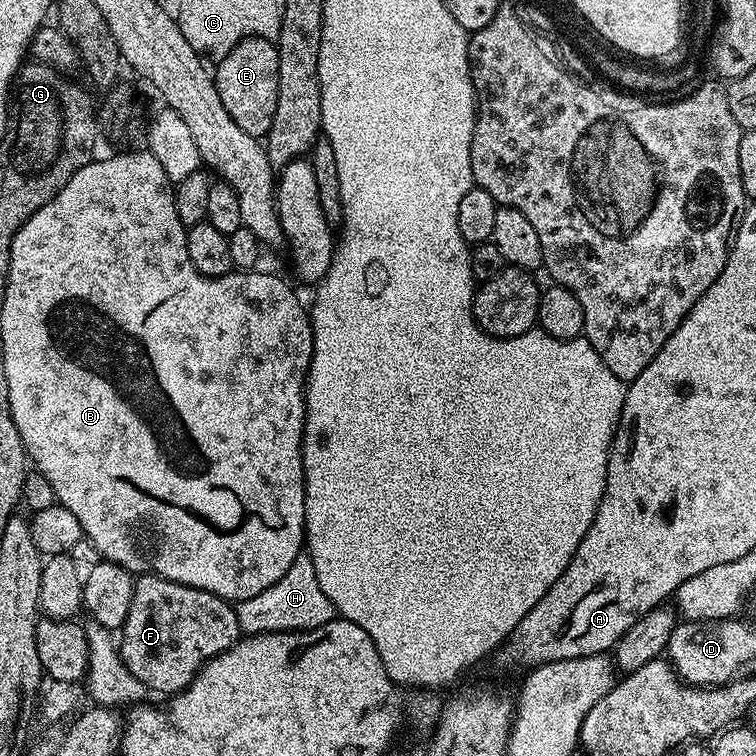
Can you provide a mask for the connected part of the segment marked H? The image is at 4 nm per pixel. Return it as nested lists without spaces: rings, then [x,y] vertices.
[[[301,554],[289,570],[274,584],[252,598],[235,605],[241,631],[245,635],[266,632],[308,631],[328,624],[334,618],[335,608],[318,583],[312,559]]]

